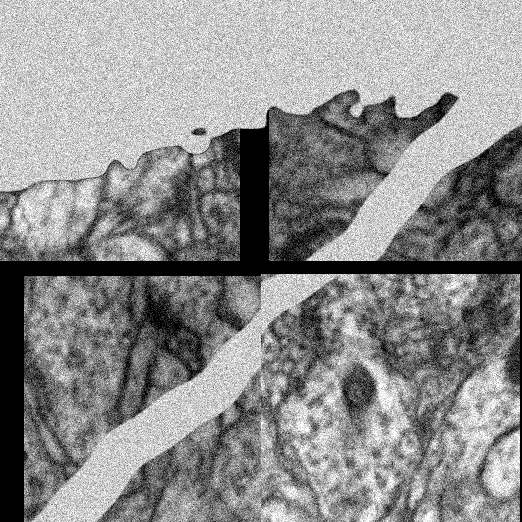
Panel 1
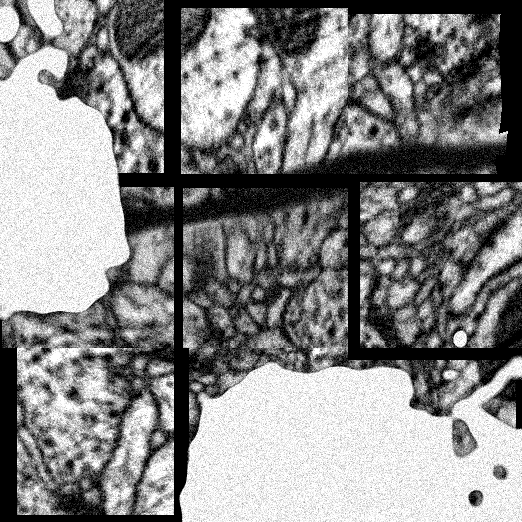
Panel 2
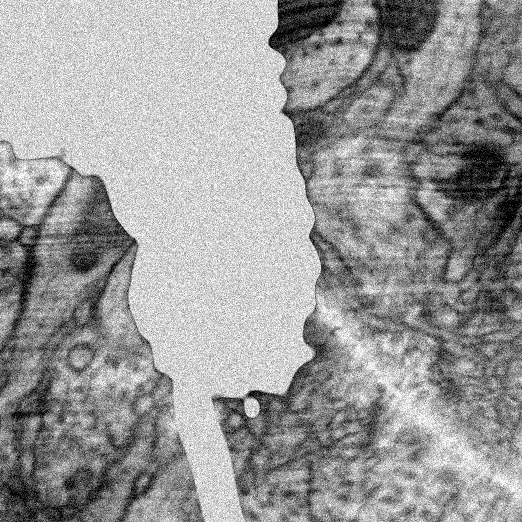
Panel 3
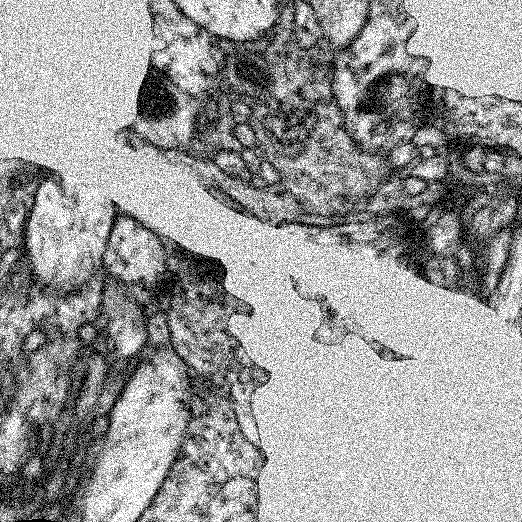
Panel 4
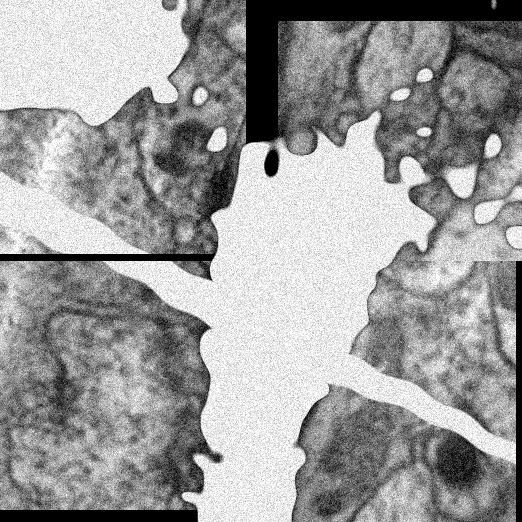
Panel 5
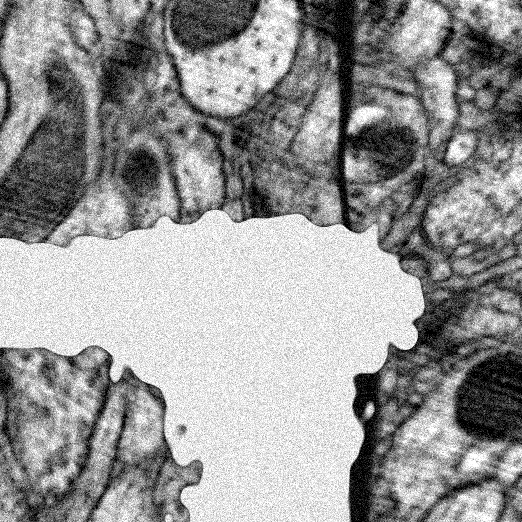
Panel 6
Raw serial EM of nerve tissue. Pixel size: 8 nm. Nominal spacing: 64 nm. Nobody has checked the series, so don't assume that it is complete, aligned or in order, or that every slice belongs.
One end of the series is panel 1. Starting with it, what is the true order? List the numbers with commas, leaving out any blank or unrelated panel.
1, 6, 2, 3, 5, 4

